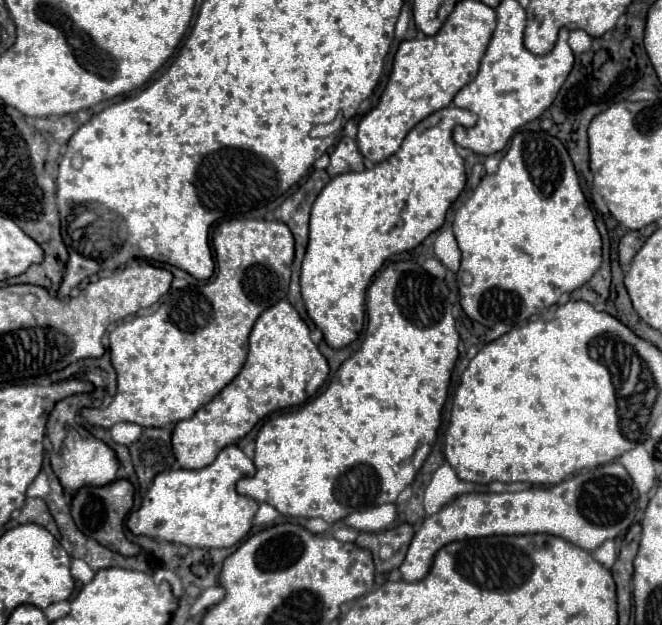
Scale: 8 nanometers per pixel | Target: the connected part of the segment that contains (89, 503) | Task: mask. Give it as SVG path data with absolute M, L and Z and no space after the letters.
M115 480L105 486L83 486L71 496L71 516L77 528L95 538L101 546L119 552L123 556L133 556L139 552L139 546L129 542L123 534L123 518L133 508L133 484L129 480Z

